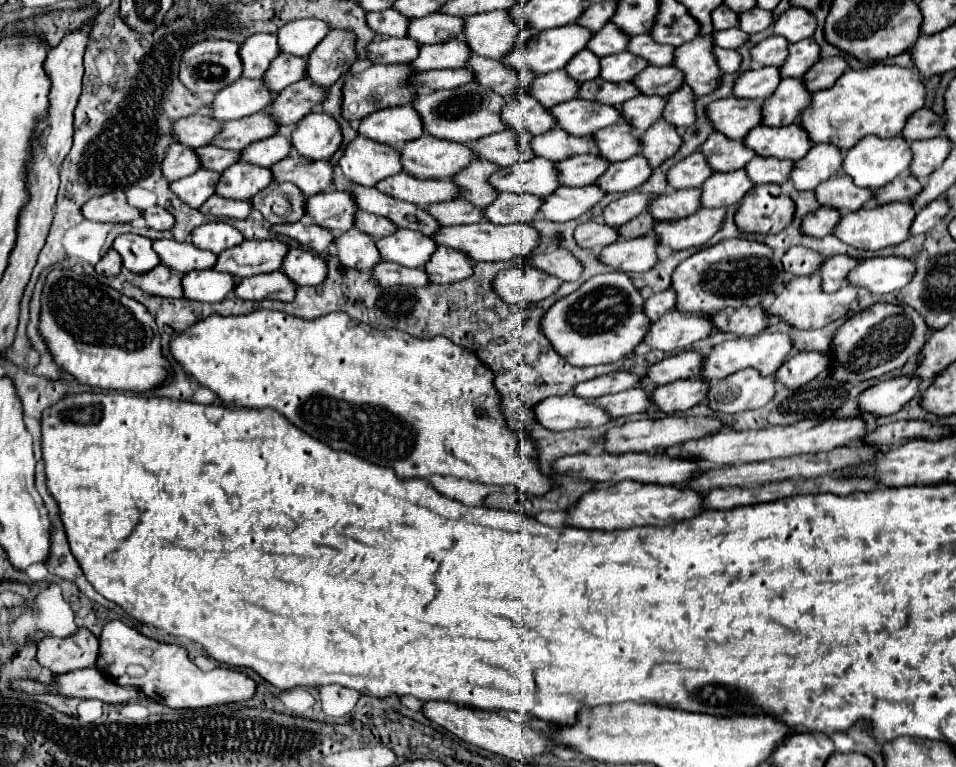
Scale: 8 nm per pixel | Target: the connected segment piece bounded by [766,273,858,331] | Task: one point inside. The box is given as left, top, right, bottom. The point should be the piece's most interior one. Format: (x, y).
(803, 305)

